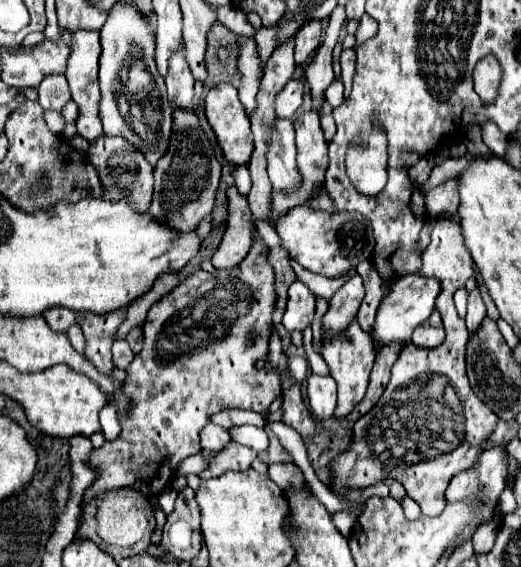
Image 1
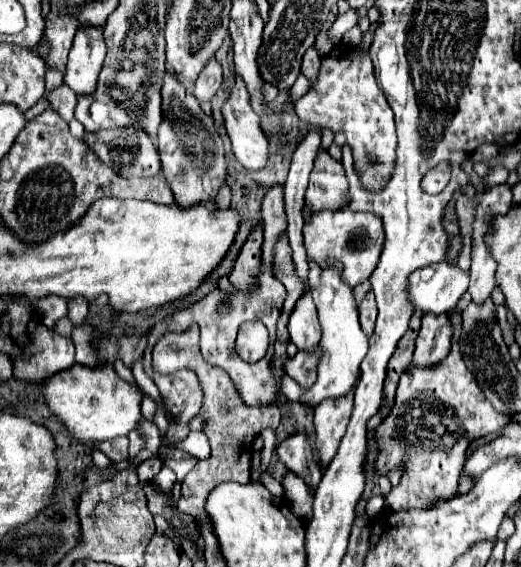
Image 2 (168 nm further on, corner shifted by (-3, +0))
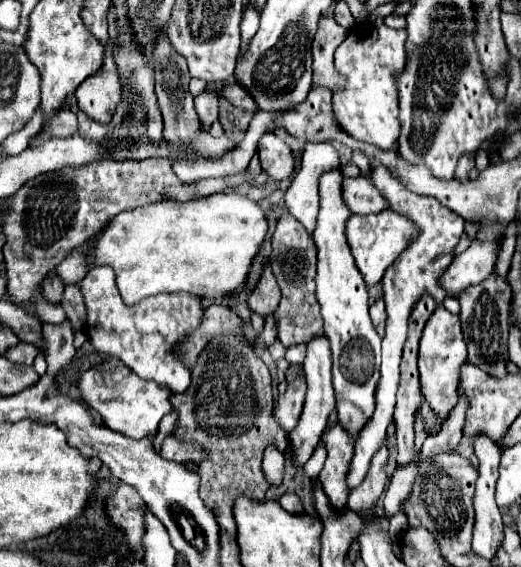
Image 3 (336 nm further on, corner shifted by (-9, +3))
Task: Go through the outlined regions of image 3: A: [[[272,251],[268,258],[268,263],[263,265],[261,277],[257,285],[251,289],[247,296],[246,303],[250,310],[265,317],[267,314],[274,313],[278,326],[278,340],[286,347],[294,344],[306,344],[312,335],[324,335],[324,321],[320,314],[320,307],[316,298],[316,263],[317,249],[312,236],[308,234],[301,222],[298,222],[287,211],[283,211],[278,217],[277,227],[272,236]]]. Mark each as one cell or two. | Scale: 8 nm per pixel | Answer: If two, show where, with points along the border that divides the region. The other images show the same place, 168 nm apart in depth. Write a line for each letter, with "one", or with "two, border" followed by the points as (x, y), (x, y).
A: two, border (268, 262), (280, 290), (280, 298), (274, 312)

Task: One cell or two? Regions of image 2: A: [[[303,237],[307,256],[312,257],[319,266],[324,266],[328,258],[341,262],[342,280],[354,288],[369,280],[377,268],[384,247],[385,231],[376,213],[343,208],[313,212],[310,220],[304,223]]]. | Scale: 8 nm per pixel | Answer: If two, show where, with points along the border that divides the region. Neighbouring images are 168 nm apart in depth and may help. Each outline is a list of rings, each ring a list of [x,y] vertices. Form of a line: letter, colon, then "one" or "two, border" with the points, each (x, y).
A: one

